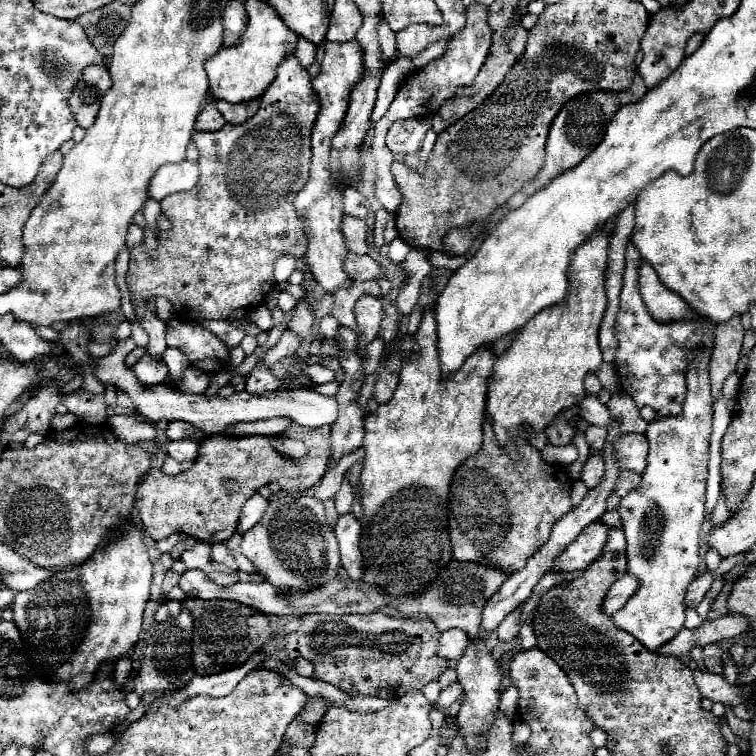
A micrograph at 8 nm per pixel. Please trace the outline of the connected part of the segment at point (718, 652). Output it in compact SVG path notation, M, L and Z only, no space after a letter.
M710 643L702 649L704 653L704 665L706 671L710 673L722 673L722 665L720 665L720 657L722 657L722 649L716 643Z

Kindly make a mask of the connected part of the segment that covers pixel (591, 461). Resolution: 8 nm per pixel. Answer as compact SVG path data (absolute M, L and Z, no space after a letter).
M592 453L588 457L588 461L582 467L582 481L586 483L588 489L592 489L592 485L596 485L596 481L600 481L600 477L604 477L604 463L602 463L602 455L600 453Z

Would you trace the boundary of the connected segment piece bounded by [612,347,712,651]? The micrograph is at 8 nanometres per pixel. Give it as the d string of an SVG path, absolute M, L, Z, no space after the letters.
M696 347L688 353L688 371L686 371L686 399L680 415L656 415L648 421L648 465L642 473L642 481L632 493L620 501L620 517L626 535L626 555L628 555L628 573L638 579L636 593L626 601L622 609L612 615L612 623L636 637L650 651L658 651L664 643L678 635L684 627L684 595L688 585L698 577L700 569L700 527L704 521L704 503L706 503L706 477L708 477L708 447L712 433L712 393L710 393L710 349Z

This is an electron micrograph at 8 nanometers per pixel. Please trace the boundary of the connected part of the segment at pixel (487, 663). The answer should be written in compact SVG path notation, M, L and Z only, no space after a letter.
M470 639L464 655L458 661L458 683L464 689L464 697L460 701L460 711L456 715L456 725L458 733L462 735L466 749L470 753L482 753L486 749L486 739L488 731L496 721L498 705L500 705L500 683L502 683L502 671L498 661L492 657L492 653L486 647L484 639Z

